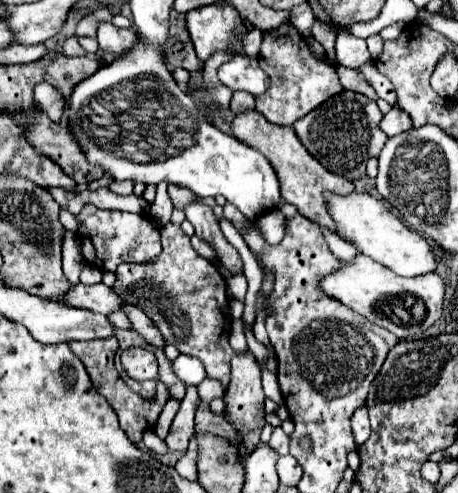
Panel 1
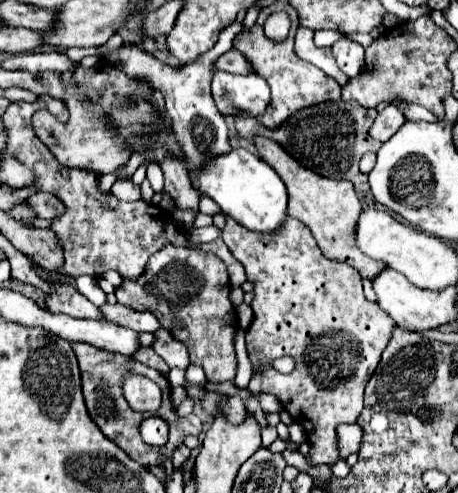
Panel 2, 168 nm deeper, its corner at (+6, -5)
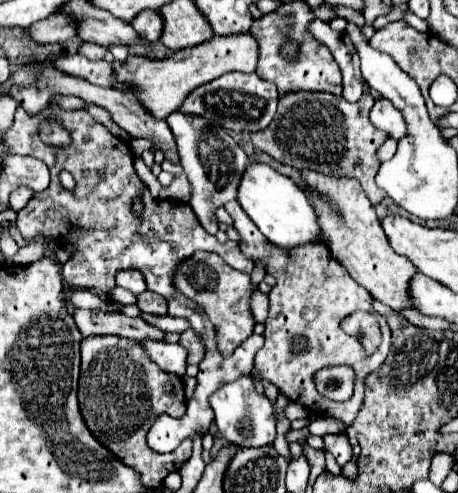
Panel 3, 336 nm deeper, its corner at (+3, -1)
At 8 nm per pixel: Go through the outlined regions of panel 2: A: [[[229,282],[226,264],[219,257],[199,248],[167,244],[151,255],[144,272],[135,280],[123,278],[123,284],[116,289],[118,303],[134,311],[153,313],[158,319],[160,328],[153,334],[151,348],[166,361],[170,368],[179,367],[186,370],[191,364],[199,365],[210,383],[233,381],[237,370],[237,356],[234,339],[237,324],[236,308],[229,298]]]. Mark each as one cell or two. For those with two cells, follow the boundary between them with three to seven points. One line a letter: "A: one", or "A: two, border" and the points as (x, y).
A: two, border (160, 328), (165, 328), (185, 347), (191, 363)

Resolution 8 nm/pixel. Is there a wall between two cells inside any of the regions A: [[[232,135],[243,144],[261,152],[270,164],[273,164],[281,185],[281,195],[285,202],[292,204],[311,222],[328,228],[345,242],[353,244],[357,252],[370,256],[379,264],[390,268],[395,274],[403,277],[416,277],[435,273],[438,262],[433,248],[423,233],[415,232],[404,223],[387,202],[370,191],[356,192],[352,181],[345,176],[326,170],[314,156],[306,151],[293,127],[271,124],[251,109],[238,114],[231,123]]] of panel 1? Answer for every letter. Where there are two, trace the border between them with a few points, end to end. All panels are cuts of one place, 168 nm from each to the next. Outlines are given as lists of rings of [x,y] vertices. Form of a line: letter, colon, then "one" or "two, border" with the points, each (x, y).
A: two, border (355, 191), (347, 194), (327, 192), (324, 195), (329, 216), (336, 224), (339, 234)

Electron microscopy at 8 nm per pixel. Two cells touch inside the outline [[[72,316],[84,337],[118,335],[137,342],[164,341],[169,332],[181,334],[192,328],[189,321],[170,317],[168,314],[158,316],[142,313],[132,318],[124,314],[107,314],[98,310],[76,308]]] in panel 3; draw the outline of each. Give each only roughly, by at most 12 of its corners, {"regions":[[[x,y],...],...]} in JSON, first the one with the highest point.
{"regions":[[[85,308],[72,316],[84,337],[164,341],[166,332],[132,318]],[[142,313],[147,324],[181,334],[192,328],[182,318]]]}

